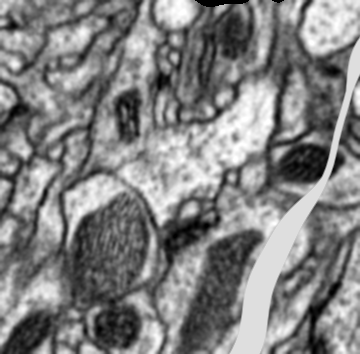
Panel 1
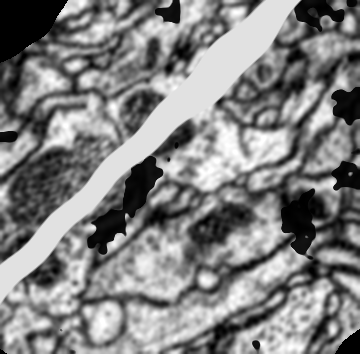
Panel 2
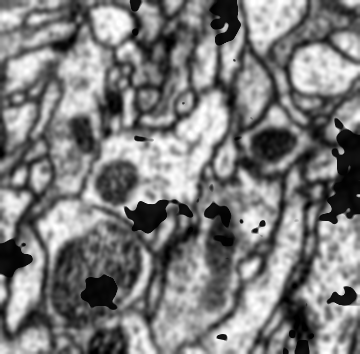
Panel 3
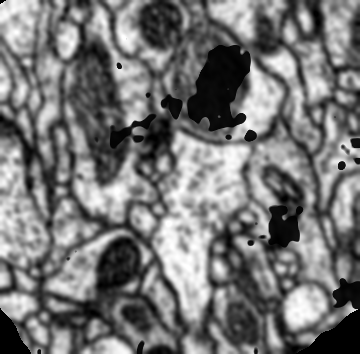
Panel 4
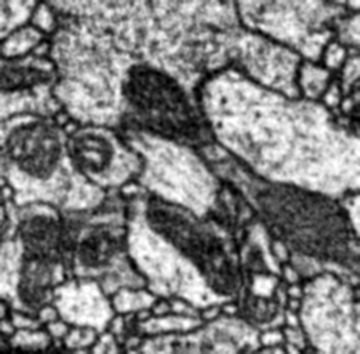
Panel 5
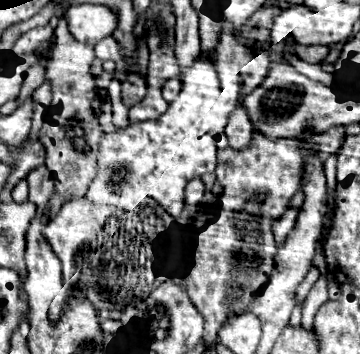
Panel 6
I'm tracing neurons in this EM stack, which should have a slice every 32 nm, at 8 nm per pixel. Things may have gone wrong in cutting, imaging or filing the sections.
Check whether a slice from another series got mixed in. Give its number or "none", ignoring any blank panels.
5

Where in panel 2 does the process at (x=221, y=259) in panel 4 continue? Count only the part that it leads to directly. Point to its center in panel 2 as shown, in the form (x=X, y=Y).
(x=266, y=118)

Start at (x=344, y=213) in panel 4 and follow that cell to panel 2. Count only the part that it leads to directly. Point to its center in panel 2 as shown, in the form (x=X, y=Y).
(x=106, y=26)

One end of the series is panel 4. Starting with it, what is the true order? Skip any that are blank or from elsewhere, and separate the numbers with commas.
4, 1, 6, 3, 2

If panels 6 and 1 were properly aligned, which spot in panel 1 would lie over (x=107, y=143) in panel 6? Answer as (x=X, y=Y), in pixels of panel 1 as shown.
(x=153, y=131)

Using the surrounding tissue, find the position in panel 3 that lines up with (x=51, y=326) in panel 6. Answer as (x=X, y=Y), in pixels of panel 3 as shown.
(x=8, y=332)

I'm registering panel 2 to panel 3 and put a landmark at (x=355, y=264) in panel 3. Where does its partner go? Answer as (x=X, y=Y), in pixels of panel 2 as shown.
(x=290, y=347)

